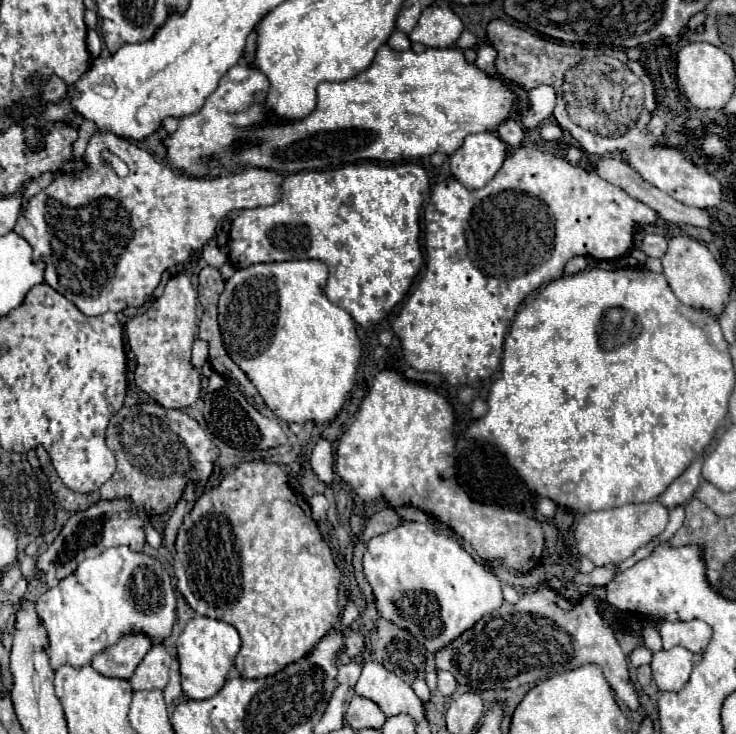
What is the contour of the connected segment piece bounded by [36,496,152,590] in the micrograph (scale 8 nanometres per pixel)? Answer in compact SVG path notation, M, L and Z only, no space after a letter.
M114 498L114 500L98 500L86 510L74 512L70 520L64 524L62 532L56 540L38 556L36 568L38 578L44 588L54 588L60 580L68 578L82 560L98 556L110 546L128 546L134 552L142 552L146 546L146 524L150 524L152 516L146 508L134 508L132 498Z

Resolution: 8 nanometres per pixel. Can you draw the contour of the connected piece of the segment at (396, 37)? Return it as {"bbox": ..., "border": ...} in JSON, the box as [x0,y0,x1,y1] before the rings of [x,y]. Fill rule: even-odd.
{"bbox":[388,30,412,51],"border":[[[395,30],[388,40],[388,45],[397,51],[411,49],[412,42],[407,34]]]}

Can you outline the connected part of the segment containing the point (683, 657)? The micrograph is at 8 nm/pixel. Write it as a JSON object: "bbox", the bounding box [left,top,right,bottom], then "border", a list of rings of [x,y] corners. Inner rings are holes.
{"bbox":[652,646,692,692],"border":[[[676,646],[672,650],[660,650],[654,654],[652,660],[652,674],[660,690],[680,692],[690,678],[692,672],[692,652],[688,652],[682,646]]]}

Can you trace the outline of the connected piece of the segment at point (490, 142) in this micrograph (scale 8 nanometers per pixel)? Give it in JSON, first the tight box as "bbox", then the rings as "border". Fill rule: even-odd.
{"bbox":[450,132,508,190],"border":[[[494,132],[468,134],[464,144],[450,156],[450,170],[468,190],[482,188],[500,170],[506,148],[508,146]]]}

